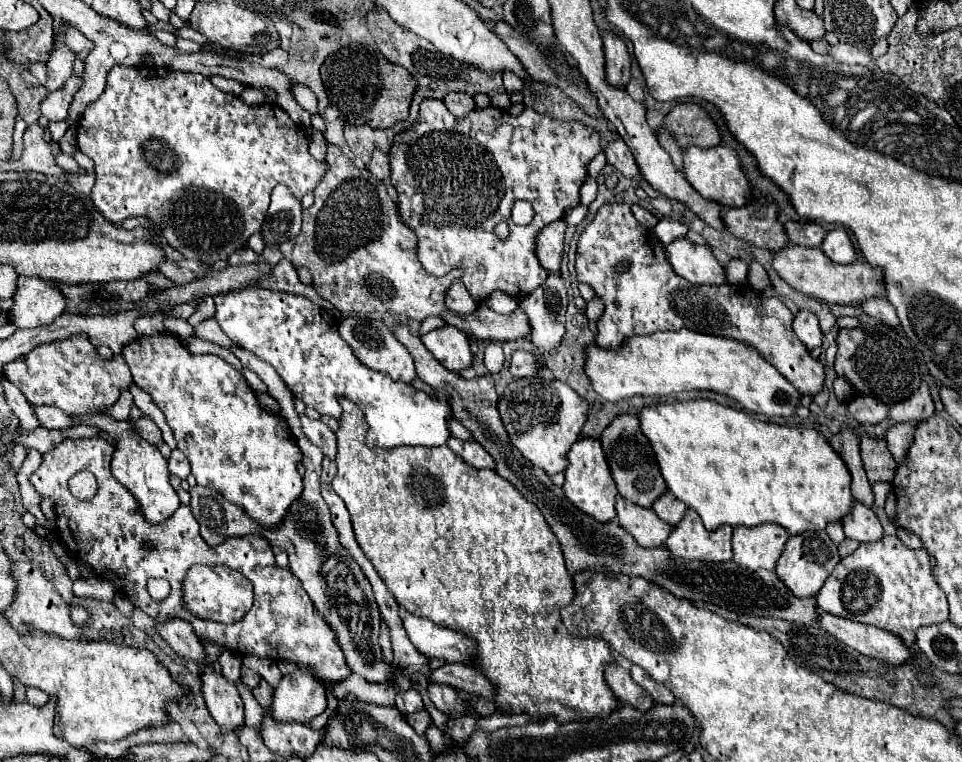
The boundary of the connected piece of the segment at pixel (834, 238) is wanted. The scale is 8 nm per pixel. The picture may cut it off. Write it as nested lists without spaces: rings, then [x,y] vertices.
[[[836,228],[828,232],[822,242],[822,250],[836,264],[852,264],[856,260],[856,252],[844,228]]]

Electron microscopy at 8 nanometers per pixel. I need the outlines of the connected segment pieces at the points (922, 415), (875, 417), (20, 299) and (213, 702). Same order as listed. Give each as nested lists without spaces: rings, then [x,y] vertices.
[[[922,382],[918,392],[914,392],[908,400],[904,400],[900,404],[894,404],[890,408],[890,416],[888,418],[894,420],[896,424],[902,424],[902,422],[914,422],[914,420],[924,422],[932,414],[934,414],[934,402],[930,398],[926,382]]]
[[[856,396],[848,402],[850,414],[860,422],[860,424],[878,424],[888,416],[888,408],[880,404],[872,396]]]
[[[20,276],[10,312],[12,324],[18,328],[36,328],[54,322],[66,310],[66,300],[54,282],[42,278]]]
[[[202,668],[202,694],[216,724],[228,732],[244,726],[244,704],[232,682],[226,682],[214,668]]]

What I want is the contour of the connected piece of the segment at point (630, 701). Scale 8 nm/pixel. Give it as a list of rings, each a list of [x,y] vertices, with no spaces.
[[[618,662],[608,664],[604,676],[606,676],[608,686],[612,688],[612,692],[616,694],[616,698],[622,704],[628,704],[628,706],[632,706],[632,708],[636,708],[640,712],[648,712],[654,706],[652,696],[642,686],[634,684],[632,678],[630,678],[630,672],[624,670]]]

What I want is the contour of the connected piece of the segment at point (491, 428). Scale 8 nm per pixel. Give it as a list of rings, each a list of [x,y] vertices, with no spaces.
[[[406,326],[396,328],[396,338],[410,350],[414,362],[416,362],[416,372],[418,378],[428,384],[430,388],[444,388],[450,400],[450,408],[454,418],[472,434],[472,438],[494,456],[496,462],[496,472],[512,482],[522,496],[536,504],[540,512],[544,514],[546,522],[550,524],[550,530],[556,534],[566,568],[570,574],[578,570],[596,570],[596,572],[612,572],[612,574],[626,574],[626,576],[642,576],[668,592],[672,592],[678,598],[686,598],[690,602],[708,602],[720,608],[726,608],[736,614],[746,614],[746,616],[770,616],[778,620],[790,620],[798,624],[814,624],[818,620],[818,604],[816,598],[798,598],[794,596],[784,582],[768,570],[746,570],[740,568],[734,560],[728,562],[700,562],[700,560],[682,560],[674,558],[666,548],[638,548],[636,540],[618,524],[608,522],[600,524],[594,518],[586,516],[578,508],[574,508],[566,498],[562,488],[554,486],[550,476],[542,472],[540,468],[534,468],[512,444],[510,438],[504,430],[504,424],[500,420],[500,414],[496,410],[498,394],[494,390],[494,378],[492,374],[486,374],[482,378],[466,380],[460,374],[454,374],[446,370],[422,344],[420,338],[412,336]]]

